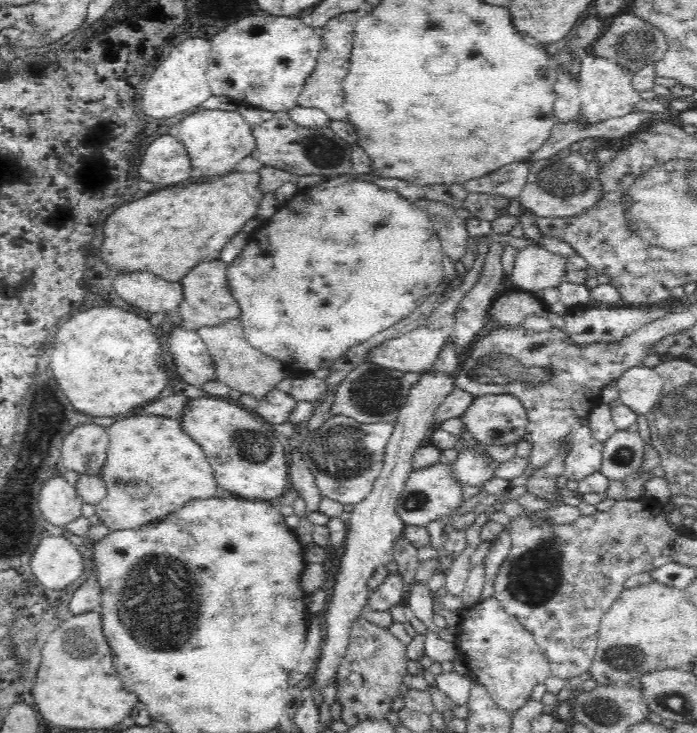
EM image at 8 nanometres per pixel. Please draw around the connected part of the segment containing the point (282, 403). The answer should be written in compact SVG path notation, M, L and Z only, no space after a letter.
M275 389L262 400L255 402L251 395L242 394L241 407L246 410L255 410L264 421L270 425L284 424L288 422L290 414L296 408L298 401L290 394Z

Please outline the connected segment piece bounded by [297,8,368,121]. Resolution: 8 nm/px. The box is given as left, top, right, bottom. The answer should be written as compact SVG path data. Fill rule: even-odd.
M360 8L357 11L345 12L331 18L324 26L322 32L322 50L319 52L317 66L314 72L306 79L302 92L298 95L297 104L304 107L320 108L330 121L341 121L348 118L345 109L345 92L343 91L343 78L348 75L355 26L367 10Z

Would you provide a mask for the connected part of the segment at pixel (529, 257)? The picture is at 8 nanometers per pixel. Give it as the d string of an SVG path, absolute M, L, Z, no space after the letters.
M537 244L518 250L512 282L524 292L542 291L556 288L567 271L567 259L551 253Z

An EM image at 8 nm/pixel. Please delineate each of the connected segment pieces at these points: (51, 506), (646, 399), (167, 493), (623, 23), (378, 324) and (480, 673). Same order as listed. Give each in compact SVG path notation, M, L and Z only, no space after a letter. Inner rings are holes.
M54 476L42 486L38 502L42 516L54 526L66 526L80 518L84 503L75 485L68 484L62 476Z
M634 366L624 372L617 381L620 402L636 415L647 415L658 403L665 383L652 367Z
M130 416L122 418L116 424L108 428L110 436L110 446L107 446L106 462L104 463L101 476L107 486L106 496L95 504L95 514L99 516L101 524L107 526L112 531L122 531L128 529L138 529L144 524L158 521L171 512L182 508L188 500L194 498L210 498L216 496L216 478L212 472L211 464L208 464L202 448L194 444L194 440L182 432L180 422L174 418L164 418L164 416ZM138 484L148 486L148 494L144 498L134 498L128 494L128 490L138 490Z
M628 12L612 18L608 30L593 44L591 53L636 73L646 64L662 60L667 48L666 35L659 28Z
M338 175L328 178L327 181L314 188L307 189L306 194L302 196L296 193L292 200L280 205L271 218L266 219L260 227L248 235L248 244L228 265L228 288L239 304L241 310L239 319L244 324L246 340L254 348L258 348L262 354L284 362L288 371L307 370L312 372L318 368L330 368L334 364L334 360L338 360L350 348L354 348L354 346L366 342L374 334L394 326L402 318L412 314L423 302L426 302L426 299L445 279L442 270L444 256L439 236L433 228L430 217L414 201L400 196L398 191L379 187L366 179L358 179L354 175Z
M493 596L458 613L461 622L456 626L455 643L459 658L467 667L467 675L484 685L502 710L509 713L518 710L530 699L534 686L544 684L552 676L548 659L538 648L534 635L515 616L504 612Z

